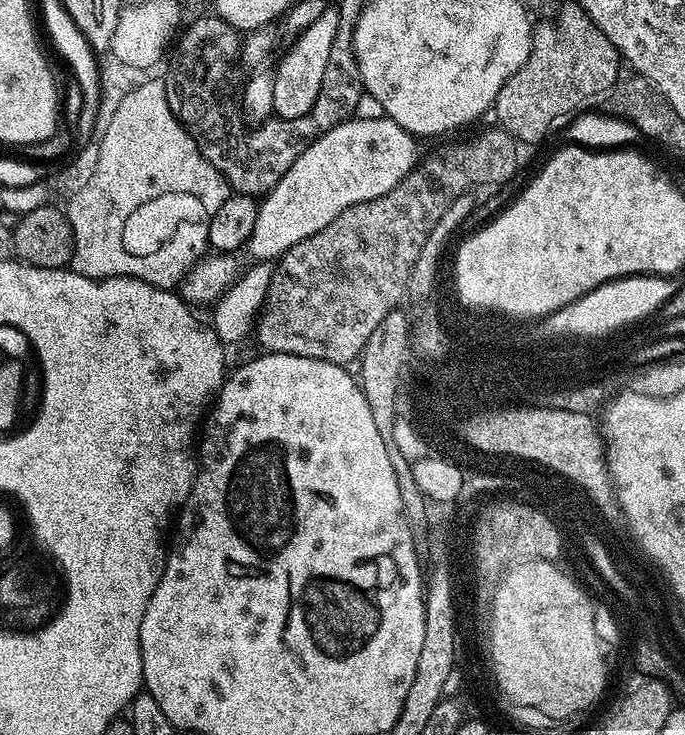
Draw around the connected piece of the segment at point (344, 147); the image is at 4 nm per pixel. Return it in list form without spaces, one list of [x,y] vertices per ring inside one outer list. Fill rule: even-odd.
[[[384,115],[380,118],[349,118],[343,120],[338,126],[329,128],[322,132],[320,137],[311,144],[302,154],[299,164],[292,168],[288,176],[282,178],[274,190],[259,201],[258,218],[254,218],[254,230],[250,234],[246,245],[256,262],[272,262],[284,255],[290,246],[318,234],[325,226],[330,226],[342,210],[354,206],[358,202],[366,202],[394,190],[402,178],[412,173],[418,161],[421,159],[422,151],[418,145],[417,137],[403,129],[398,122]]]

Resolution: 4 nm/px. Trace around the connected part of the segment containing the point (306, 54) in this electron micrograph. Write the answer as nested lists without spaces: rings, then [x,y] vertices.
[[[324,11],[298,33],[293,39],[296,41],[285,50],[284,57],[279,58],[275,65],[273,113],[283,117],[307,117],[311,113],[322,90],[322,78],[326,74],[326,62],[330,62],[330,46],[334,46],[339,21],[339,11]]]

